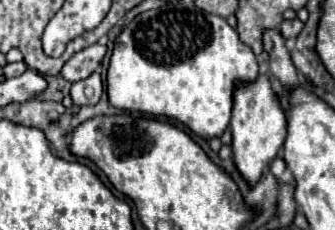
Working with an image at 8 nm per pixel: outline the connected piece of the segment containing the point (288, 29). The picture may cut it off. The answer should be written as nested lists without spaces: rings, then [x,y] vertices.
[[[295,17],[295,19],[285,19],[283,23],[281,23],[281,27],[279,27],[279,31],[281,31],[281,35],[283,37],[297,37],[297,33],[303,29],[303,23]]]

